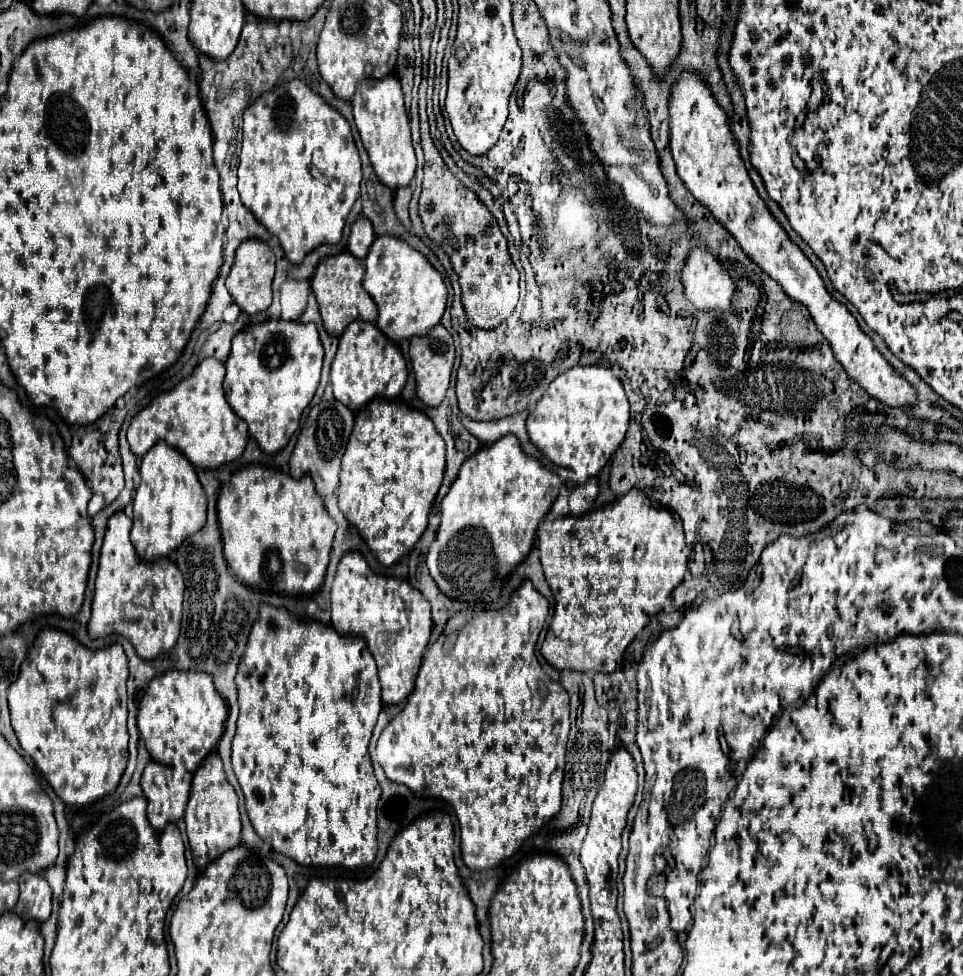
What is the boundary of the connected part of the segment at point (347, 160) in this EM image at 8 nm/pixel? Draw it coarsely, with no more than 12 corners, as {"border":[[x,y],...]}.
{"border":[[303,80],[245,110],[237,184],[293,264],[337,244],[363,178]]}

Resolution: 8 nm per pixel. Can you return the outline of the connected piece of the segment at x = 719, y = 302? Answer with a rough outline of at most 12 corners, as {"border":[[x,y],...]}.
{"border":[[695,246],[683,268],[697,308],[727,310],[735,284],[719,260]]}

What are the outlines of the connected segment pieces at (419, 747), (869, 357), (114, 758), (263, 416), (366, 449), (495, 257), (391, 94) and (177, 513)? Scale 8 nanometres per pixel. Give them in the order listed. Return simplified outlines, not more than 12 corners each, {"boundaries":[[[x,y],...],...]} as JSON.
{"boundaries":[[[527,580],[461,610],[377,740],[469,870],[561,810],[569,696]],[[699,74],[669,100],[687,190],[803,304],[849,380],[893,406],[915,388],[881,356],[759,198]],[[43,630],[9,688],[55,794],[87,806],[127,764],[127,658]],[[313,322],[241,330],[223,388],[263,452],[317,390]],[[355,414],[339,510],[377,562],[427,528],[445,474],[433,422]],[[427,128],[419,216],[459,276],[467,322],[519,300],[497,220],[449,172]],[[395,76],[361,82],[351,106],[377,178],[415,176],[409,118]],[[167,444],[141,460],[131,542],[169,556],[207,520],[195,468]]]}

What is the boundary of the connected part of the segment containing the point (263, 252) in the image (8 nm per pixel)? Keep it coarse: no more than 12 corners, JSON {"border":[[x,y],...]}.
{"border":[[261,240],[237,248],[227,290],[247,314],[271,306],[275,256]]}

